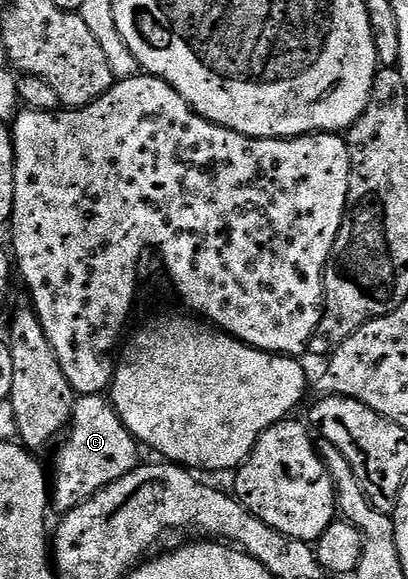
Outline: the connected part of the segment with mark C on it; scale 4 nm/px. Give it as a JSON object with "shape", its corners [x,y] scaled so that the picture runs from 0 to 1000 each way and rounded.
{"shape":[[[196,680],[186,686],[169,741],[152,763],[154,772],[135,791],[135,826],[130,819],[130,874],[145,884],[208,870],[208,864],[297,829],[297,822],[321,817],[346,798],[343,765],[314,746],[292,713],[252,680]]]}

